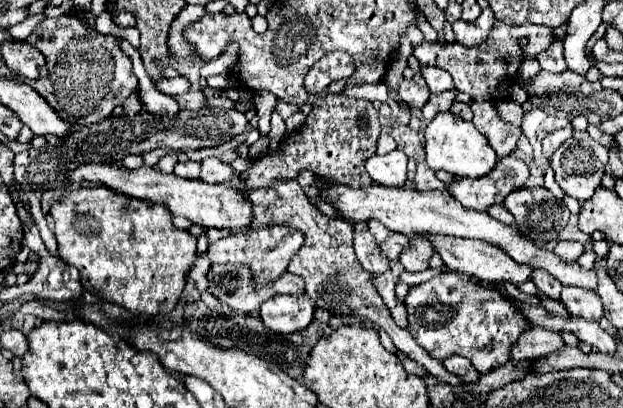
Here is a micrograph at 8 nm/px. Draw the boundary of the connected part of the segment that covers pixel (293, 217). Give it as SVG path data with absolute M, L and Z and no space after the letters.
M278 180L270 188L254 190L250 194L250 198L252 198L252 204L256 206L256 222L250 228L262 228L262 226L268 226L268 224L286 224L286 226L304 230L306 242L300 248L300 252L296 254L296 258L292 258L292 262L288 266L288 272L298 274L298 276L304 278L308 296L316 302L318 308L326 308L326 310L340 312L340 314L354 314L354 316L370 320L374 326L378 326L378 328L388 332L388 336L394 340L398 350L402 350L412 360L422 364L432 376L436 376L442 382L448 382L448 384L454 384L454 386L462 386L460 378L456 378L454 374L444 370L442 362L436 362L434 358L430 358L416 344L416 340L410 336L408 330L398 328L394 324L394 320L390 316L390 310L382 302L380 294L376 294L376 288L372 286L372 274L366 272L360 266L360 262L358 262L358 258L354 254L354 246L352 246L354 226L350 222L328 218L320 210L316 210L308 202L302 186L296 180Z

